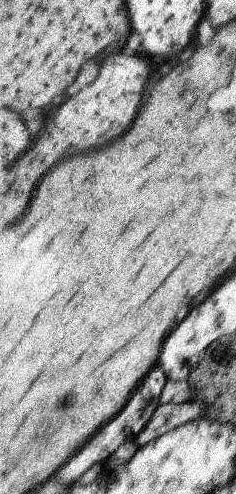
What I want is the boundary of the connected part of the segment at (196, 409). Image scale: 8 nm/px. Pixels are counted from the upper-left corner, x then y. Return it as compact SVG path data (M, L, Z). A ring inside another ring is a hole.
M174 401L169 405L160 406L153 415L151 423L135 437L135 440L141 446L150 444L152 440L157 440L186 423L205 418L208 408L210 406L206 403L193 401L181 405Z

